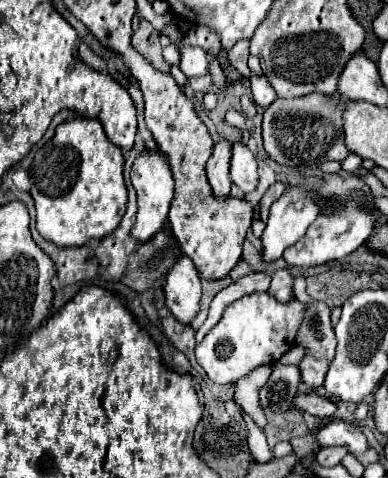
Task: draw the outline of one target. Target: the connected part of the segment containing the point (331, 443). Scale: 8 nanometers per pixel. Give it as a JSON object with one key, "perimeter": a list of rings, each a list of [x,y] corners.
{"perimeter":[[[331,419],[329,423],[321,425],[317,431],[319,447],[335,447],[335,445],[349,445],[349,453],[359,457],[369,445],[365,435],[351,423],[341,419]]]}

